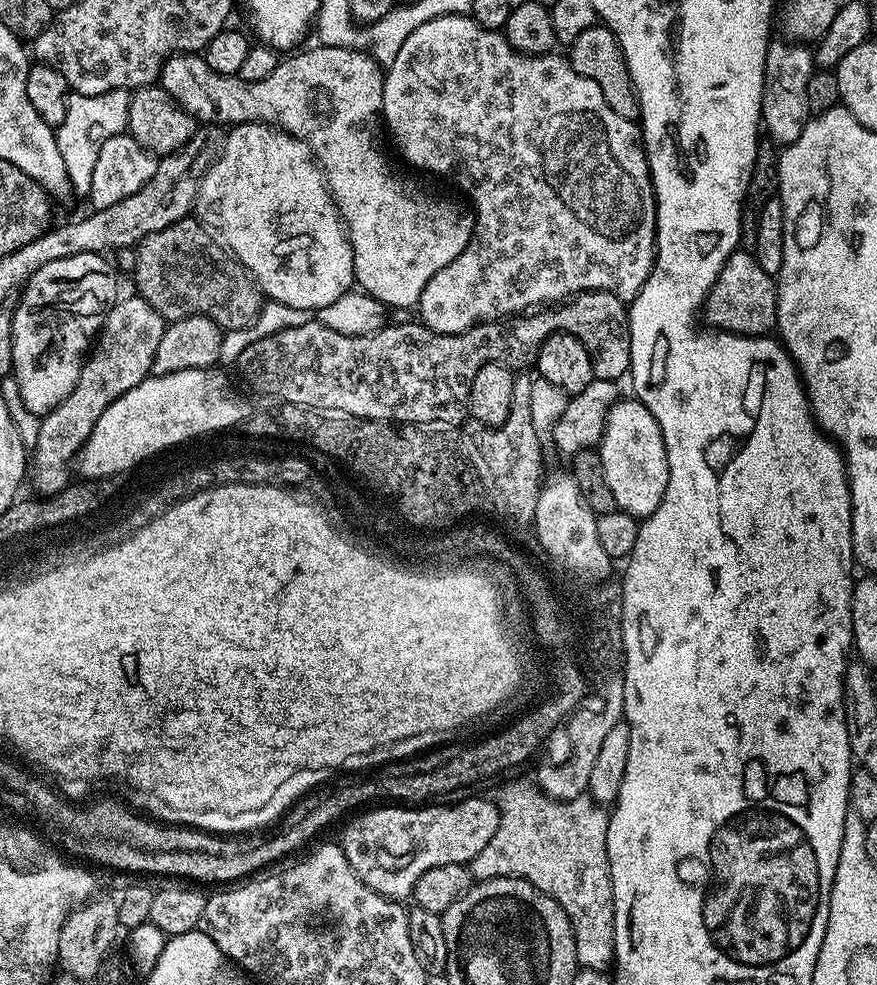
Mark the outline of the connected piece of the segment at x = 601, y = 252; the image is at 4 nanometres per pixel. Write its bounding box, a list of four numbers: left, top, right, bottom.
[382,15,656,334]

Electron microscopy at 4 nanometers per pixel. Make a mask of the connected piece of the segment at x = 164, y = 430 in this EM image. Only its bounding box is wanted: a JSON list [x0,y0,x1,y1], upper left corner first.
[74,366,246,480]

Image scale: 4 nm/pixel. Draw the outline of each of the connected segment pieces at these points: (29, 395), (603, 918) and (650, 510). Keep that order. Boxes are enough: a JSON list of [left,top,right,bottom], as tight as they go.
[[12,252,118,418],[470,780,614,969],[598,399,668,518]]

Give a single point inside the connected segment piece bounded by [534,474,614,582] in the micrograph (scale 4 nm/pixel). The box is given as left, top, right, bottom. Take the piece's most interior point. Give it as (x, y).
(564, 524)

